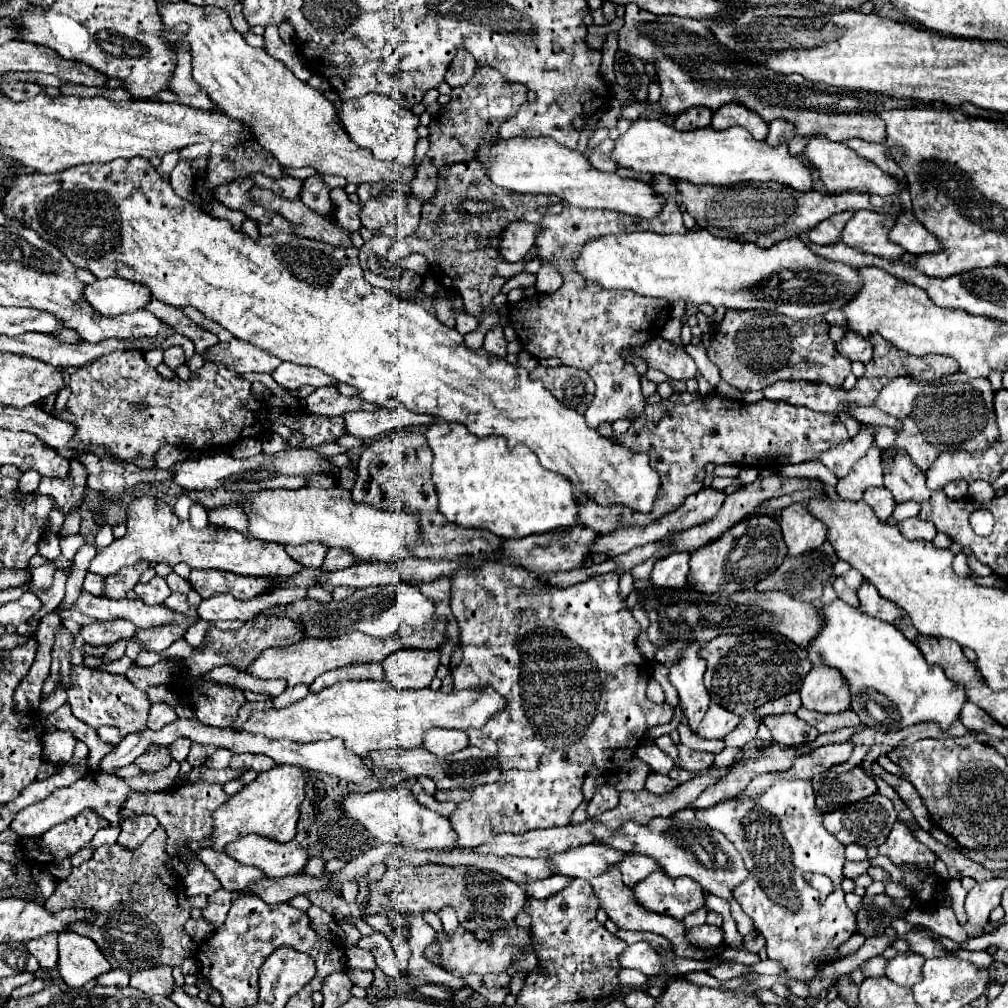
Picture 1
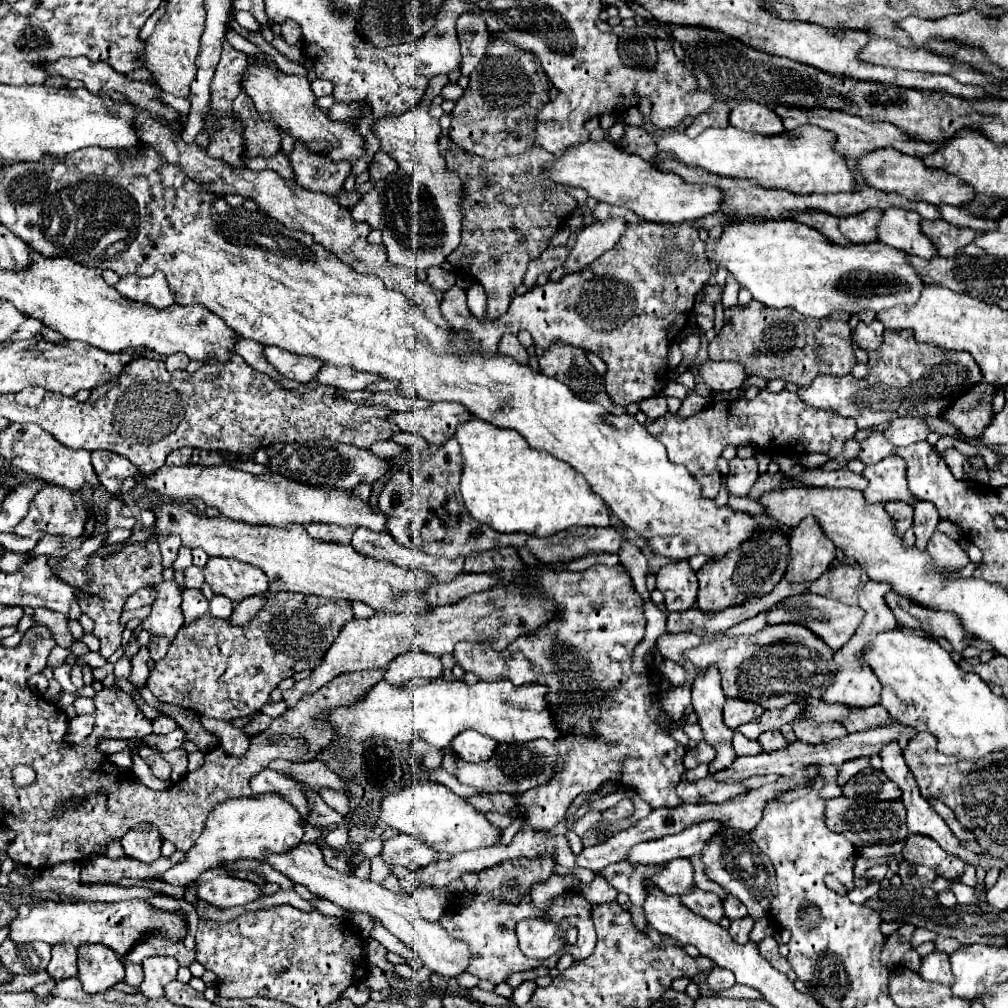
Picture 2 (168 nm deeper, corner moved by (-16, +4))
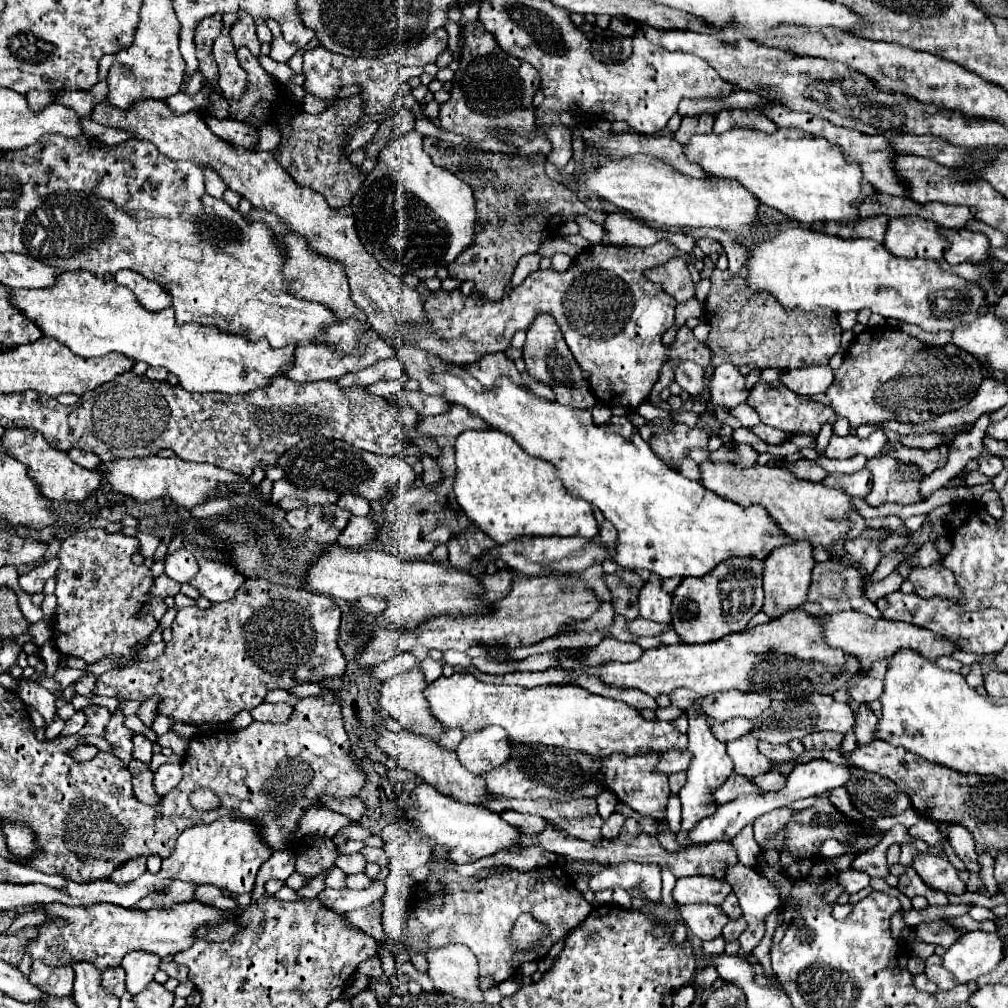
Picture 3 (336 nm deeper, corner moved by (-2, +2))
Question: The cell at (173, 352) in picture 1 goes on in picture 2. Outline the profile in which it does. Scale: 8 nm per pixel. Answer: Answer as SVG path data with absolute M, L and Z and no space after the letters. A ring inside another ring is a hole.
M172 354L172 356L168 356L166 358L166 368L168 368L168 372L174 372L174 370L184 370L186 366L188 366L188 358L186 356L182 356L182 354Z

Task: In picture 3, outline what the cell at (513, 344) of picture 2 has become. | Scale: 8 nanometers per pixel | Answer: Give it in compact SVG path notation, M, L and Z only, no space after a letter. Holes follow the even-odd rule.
M492 352L492 354L486 354L484 358L476 360L474 364L466 366L466 370L476 378L480 380L480 384L484 388L490 390L490 386L494 386L494 378L498 378L498 374L502 376L508 376L512 382L518 382L518 386L526 386L524 380L520 378L520 372L516 370L514 362L510 358L506 358L504 352Z

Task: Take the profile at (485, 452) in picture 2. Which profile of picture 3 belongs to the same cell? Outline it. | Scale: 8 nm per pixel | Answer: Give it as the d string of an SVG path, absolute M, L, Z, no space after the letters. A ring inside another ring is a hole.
M466 430L456 438L454 494L466 516L496 544L522 534L536 536L582 536L594 538L596 520L592 506L572 496L558 482L550 462L526 454L508 434L500 430Z

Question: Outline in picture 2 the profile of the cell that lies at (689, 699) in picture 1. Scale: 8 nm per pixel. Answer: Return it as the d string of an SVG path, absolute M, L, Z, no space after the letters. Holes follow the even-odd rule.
M714 666L708 668L704 676L696 676L692 686L692 706L698 714L704 740L716 748L716 758L710 764L710 774L728 768L732 760L736 760L736 752L732 748L734 730L730 730L722 718L724 700L726 696L720 688L720 674Z

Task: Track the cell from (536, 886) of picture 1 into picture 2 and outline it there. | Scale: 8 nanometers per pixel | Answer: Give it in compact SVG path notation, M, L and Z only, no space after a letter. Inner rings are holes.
M596 876L596 880L594 880L590 886L580 884L580 892L582 892L582 896L586 896L588 900L594 900L596 904L598 904L598 902L616 900L616 890L612 890L612 888L608 886L608 882L602 880L600 876Z

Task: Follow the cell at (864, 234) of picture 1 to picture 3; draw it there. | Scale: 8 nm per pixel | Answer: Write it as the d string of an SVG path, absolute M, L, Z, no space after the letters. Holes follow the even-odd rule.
M898 216L888 220L884 246L902 258L926 258L930 262L942 260L946 242L938 238L938 226L916 216Z

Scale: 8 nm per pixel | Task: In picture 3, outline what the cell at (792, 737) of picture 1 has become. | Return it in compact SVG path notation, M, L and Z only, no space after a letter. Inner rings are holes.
M812 732L800 740L806 750L832 750L842 742L842 734L838 732Z

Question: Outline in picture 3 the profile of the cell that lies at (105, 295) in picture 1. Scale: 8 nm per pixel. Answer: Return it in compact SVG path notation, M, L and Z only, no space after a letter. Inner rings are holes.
M136 270L118 272L114 276L114 282L130 288L134 292L134 296L138 298L138 302L142 302L142 306L146 306L146 310L150 310L150 312L158 312L158 310L164 310L170 306L170 294L166 294L166 290L162 290L162 286L146 280Z

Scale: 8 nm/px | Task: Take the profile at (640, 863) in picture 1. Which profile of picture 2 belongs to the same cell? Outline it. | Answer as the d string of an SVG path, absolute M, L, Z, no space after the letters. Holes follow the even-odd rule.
M686 858L672 860L664 866L664 870L660 874L656 874L652 878L652 882L666 894L682 896L684 892L690 892L696 886L694 868L692 868L690 860L686 860Z

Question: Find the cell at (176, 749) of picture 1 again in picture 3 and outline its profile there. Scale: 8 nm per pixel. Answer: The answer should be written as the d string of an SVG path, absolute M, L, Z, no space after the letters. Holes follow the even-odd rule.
M162 764L154 772L154 790L158 796L166 796L182 780L180 764Z

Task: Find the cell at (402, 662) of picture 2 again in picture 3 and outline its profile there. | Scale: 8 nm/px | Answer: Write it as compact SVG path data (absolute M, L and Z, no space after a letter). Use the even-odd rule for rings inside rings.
M416 664L410 672L382 682L378 704L388 710L402 728L438 738L442 730L438 730L438 722L434 722L434 718L430 718L430 710L426 710L426 698L422 694L424 686L424 674Z

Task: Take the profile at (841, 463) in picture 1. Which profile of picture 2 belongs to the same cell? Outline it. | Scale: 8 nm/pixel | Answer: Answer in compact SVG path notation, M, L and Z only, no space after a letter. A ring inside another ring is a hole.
M896 418L890 422L890 428L884 430L884 436L894 446L908 446L912 442L926 440L930 432L930 426L922 418Z

